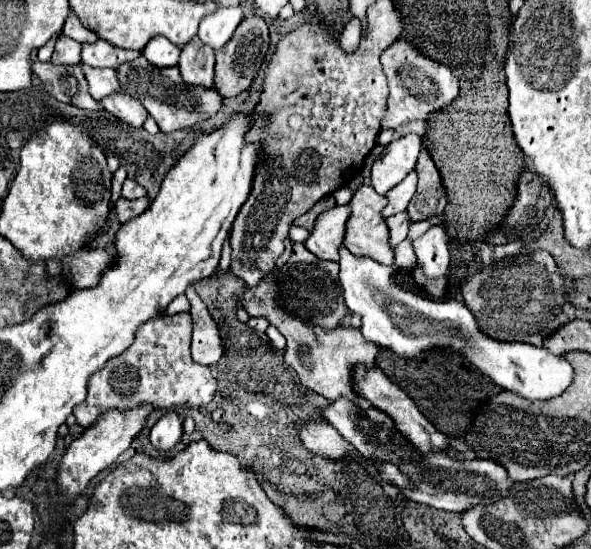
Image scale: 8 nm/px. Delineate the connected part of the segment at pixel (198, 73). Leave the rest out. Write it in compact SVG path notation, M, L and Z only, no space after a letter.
M198 37L192 39L192 43L186 43L186 47L182 47L178 67L184 83L214 89L214 65L214 51L210 47L204 47L204 43L200 43Z

